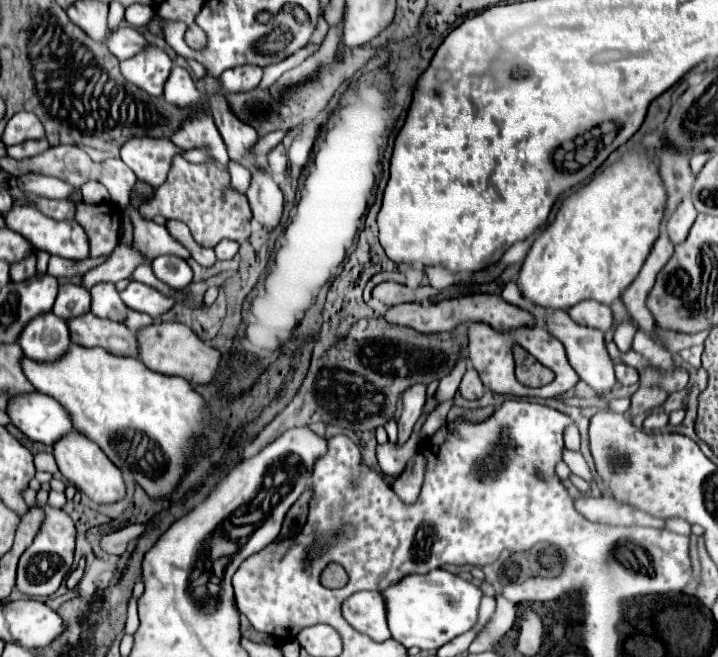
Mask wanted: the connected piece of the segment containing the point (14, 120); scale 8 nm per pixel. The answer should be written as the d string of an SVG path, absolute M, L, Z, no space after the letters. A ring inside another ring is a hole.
M32 112L14 114L8 120L6 130L2 134L2 142L6 146L22 144L26 140L40 140L40 138L44 138L44 126L40 124L38 116L34 116Z

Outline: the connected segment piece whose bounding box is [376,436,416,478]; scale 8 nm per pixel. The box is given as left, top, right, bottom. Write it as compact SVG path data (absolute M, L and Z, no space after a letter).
M414 436L408 440L408 444L404 446L394 446L392 442L378 446L376 456L378 456L378 464L384 470L386 476L400 476L406 470L406 462L416 454L416 440Z

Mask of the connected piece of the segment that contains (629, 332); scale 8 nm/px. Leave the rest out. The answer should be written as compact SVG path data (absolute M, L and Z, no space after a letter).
M626 322L626 324L620 324L614 332L614 342L618 346L620 352L628 352L630 350L630 344L632 344L632 338L636 334L636 328L632 322Z

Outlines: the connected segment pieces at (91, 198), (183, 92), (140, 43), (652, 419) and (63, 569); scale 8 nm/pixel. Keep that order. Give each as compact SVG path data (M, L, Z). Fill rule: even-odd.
M88 182L80 188L82 192L82 202L84 204L100 204L100 202L108 202L108 192L102 184L96 182Z
M180 66L172 68L170 78L164 86L164 98L172 100L172 104L178 107L196 106L198 109L204 110L204 102L200 92L196 90L192 76Z
M120 26L106 34L104 44L114 56L118 56L118 60L126 60L126 58L132 58L134 54L138 54L146 46L146 40L144 40L142 32L138 32L136 28Z
M652 412L644 420L644 430L662 430L666 424L668 424L668 414Z
M50 504L42 506L44 510L44 518L40 524L40 530L34 538L34 542L26 548L26 552L20 556L18 562L18 590L30 596L50 596L54 594L62 580L66 578L66 574L70 572L72 566L72 558L74 558L74 538L76 538L76 528L72 518L60 510L54 508Z

